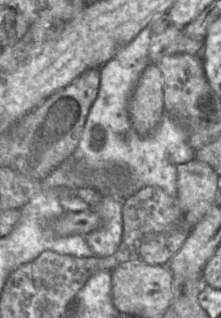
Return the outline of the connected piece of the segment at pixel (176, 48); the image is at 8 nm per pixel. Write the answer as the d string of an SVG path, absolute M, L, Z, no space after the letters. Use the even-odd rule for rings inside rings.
M172 23L159 34L152 34L149 48L150 62L155 63L161 58L180 53L200 54L204 41L188 37L184 29Z

